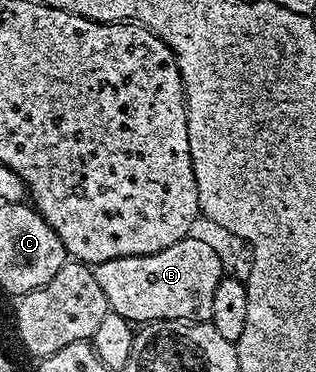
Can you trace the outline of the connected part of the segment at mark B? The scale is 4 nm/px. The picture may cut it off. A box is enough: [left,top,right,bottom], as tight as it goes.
[94,237,225,325]

